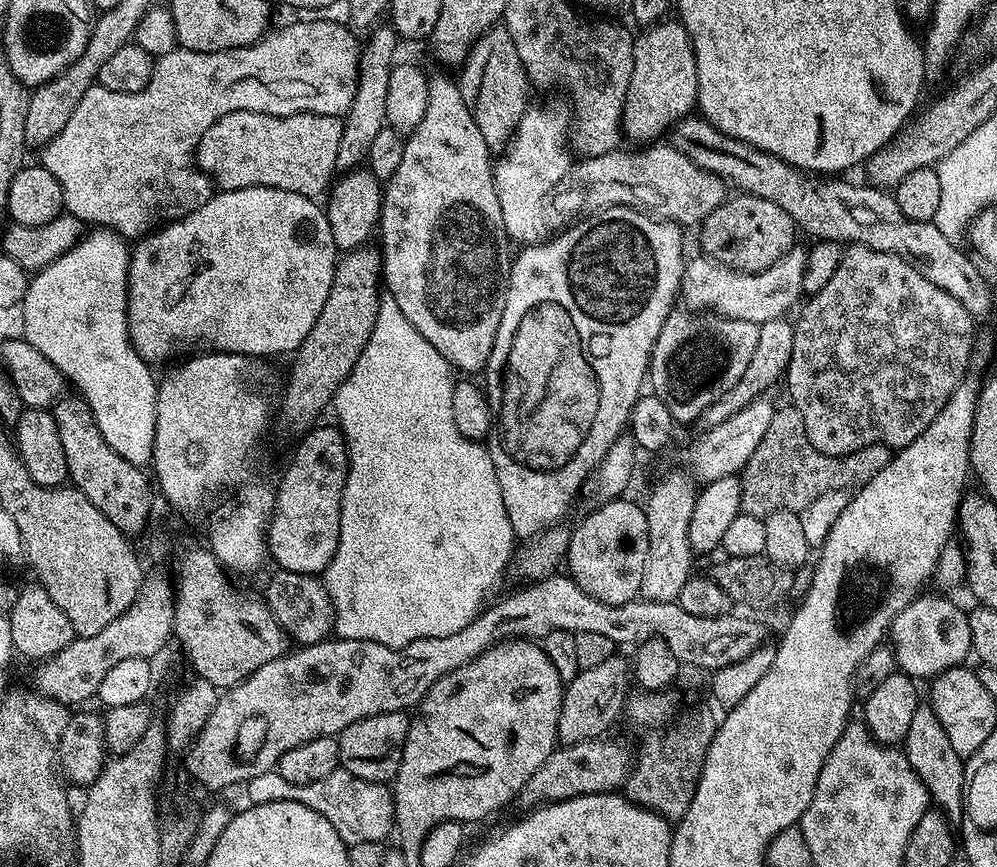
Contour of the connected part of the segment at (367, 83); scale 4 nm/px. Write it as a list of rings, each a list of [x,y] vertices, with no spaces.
[[[392,26],[379,28],[377,27],[367,37],[367,39],[369,38],[368,44],[366,40],[363,45],[360,56],[360,76],[356,80],[354,102],[350,106],[347,116],[343,117],[342,143],[338,148],[338,158],[336,159],[336,167],[340,170],[355,170],[361,167],[368,159],[374,138],[378,138],[378,134],[388,122],[386,94],[390,90],[390,76],[398,60],[396,57],[398,35]]]

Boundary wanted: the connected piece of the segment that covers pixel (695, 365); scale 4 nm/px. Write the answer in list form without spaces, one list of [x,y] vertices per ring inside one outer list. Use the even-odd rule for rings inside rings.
[[[696,310],[673,311],[666,318],[662,330],[652,347],[652,362],[648,366],[651,391],[662,402],[666,402],[666,410],[678,422],[684,420],[699,421],[700,415],[714,402],[718,402],[746,374],[746,366],[750,366],[750,358],[754,358],[754,350],[758,347],[760,325],[754,322],[742,322],[738,318],[726,318],[715,314],[701,314]]]

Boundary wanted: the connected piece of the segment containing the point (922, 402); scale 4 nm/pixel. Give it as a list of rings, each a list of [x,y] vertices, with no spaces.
[[[860,244],[849,245],[845,249],[833,277],[826,282],[822,290],[813,293],[808,300],[800,314],[800,321],[797,319],[794,324],[794,350],[788,363],[786,384],[788,380],[788,392],[792,395],[791,407],[796,408],[798,414],[802,414],[802,426],[806,426],[806,438],[810,438],[814,450],[827,456],[854,454],[866,446],[876,444],[899,450],[920,437],[941,412],[942,406],[949,401],[950,394],[957,389],[971,367],[972,353],[976,346],[975,318],[952,294],[929,282],[913,265],[894,254],[875,251]]]

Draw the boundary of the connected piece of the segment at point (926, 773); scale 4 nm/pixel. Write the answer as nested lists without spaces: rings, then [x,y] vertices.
[[[921,706],[914,710],[914,719],[910,722],[910,730],[902,745],[918,778],[926,786],[931,803],[948,817],[949,821],[963,817],[966,812],[966,772],[964,776],[965,757],[950,746],[950,738],[946,738],[946,730],[942,730],[942,722],[934,714],[931,706]]]

